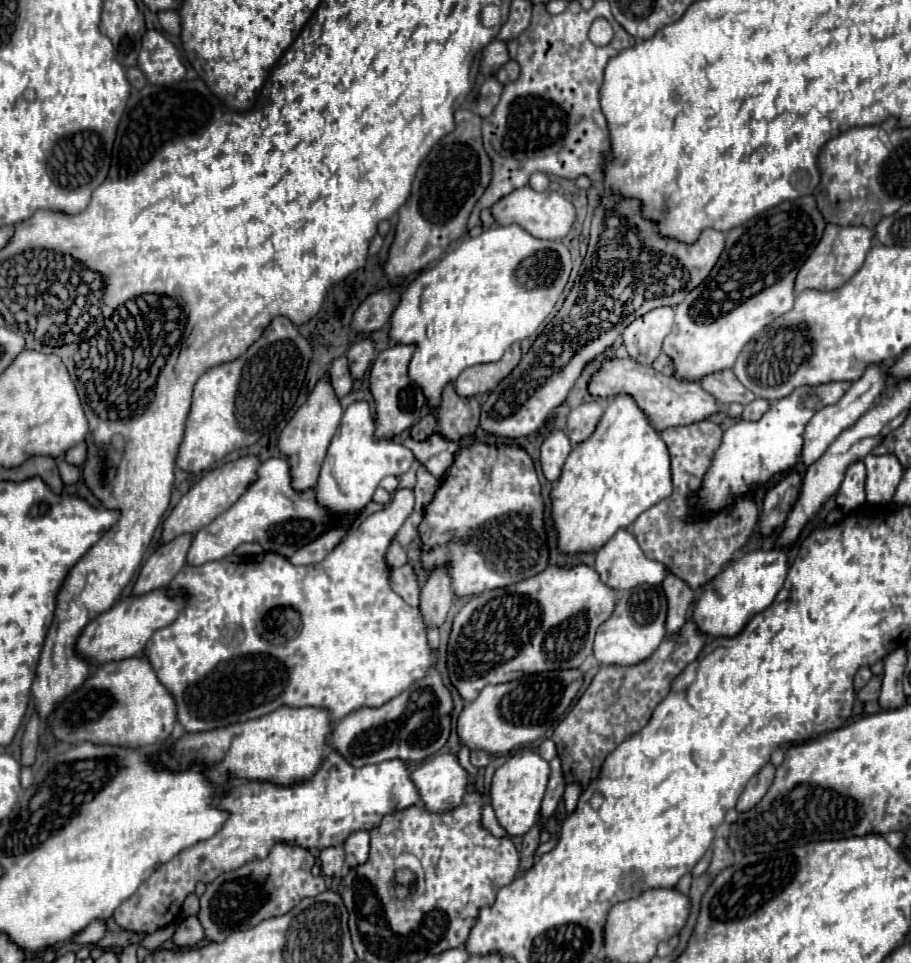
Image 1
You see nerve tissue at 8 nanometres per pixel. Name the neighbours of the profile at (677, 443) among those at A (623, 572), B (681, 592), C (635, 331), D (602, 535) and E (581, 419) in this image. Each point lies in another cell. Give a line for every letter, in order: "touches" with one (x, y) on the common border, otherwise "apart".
A: touches (644, 552)
B: touches (683, 580)
C: apart
D: touches (671, 480)
E: apart

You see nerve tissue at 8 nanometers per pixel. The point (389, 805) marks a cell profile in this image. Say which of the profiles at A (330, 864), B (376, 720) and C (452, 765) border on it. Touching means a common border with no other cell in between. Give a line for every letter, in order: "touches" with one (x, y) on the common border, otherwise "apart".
A: touches (330, 846)
B: touches (366, 764)
C: touches (416, 787)

